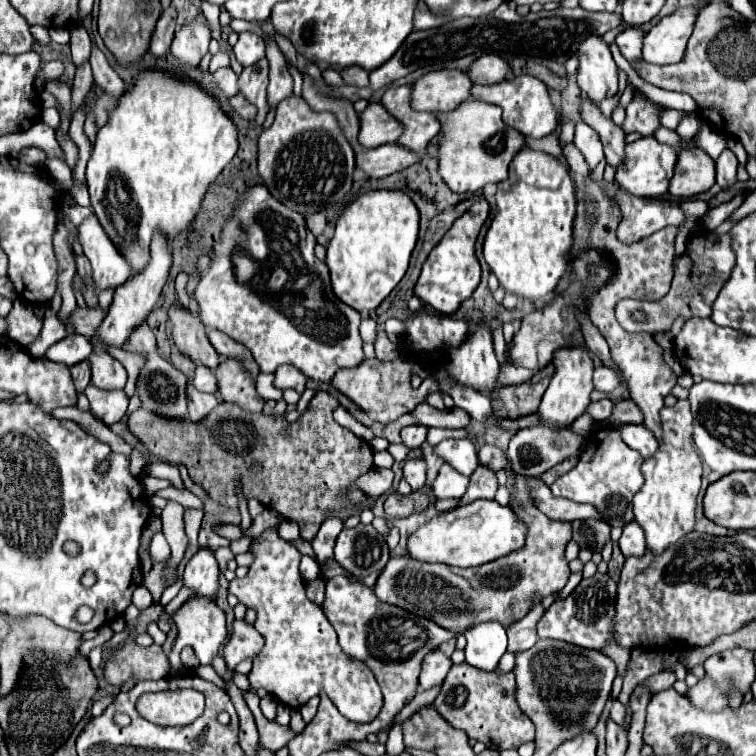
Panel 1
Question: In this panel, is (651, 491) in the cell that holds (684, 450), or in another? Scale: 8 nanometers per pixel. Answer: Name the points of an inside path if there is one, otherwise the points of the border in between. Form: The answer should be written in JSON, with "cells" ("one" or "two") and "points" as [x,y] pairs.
{"cells":"one","points":[[672,475]]}

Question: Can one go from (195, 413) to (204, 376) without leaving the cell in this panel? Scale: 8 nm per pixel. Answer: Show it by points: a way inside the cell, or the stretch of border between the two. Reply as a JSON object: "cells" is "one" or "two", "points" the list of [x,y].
{"cells":"two","points":[[191,381],[200,392],[207,392],[210,394],[217,395]]}

